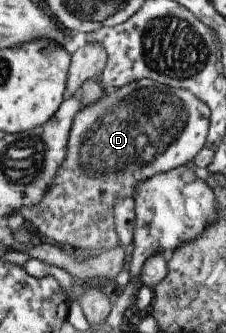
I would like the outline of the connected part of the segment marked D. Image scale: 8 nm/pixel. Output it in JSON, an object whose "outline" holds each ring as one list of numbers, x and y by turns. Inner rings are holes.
{"outline":[[141,79,134,83,124,84,124,87,109,88,96,103,78,110,72,120,70,131,68,132,68,141,66,142,66,151,64,153,68,156,66,163,62,163,56,171,56,175,52,177,52,183,46,188,44,197,40,199,38,205,22,206,19,214,22,216,25,224,36,233,36,236,48,237,60,245,62,248,71,250,80,255,99,253,103,250,109,250,117,246,117,237,114,233,114,223,112,223,112,211,115,207,116,197,130,197,134,195,138,183,146,181,148,177,158,173,164,173,174,167,186,165,197,153,204,147,205,137,207,136,209,126,210,109,196,99,190,91,186,89,170,88,168,86,156,83,155,81]]}

